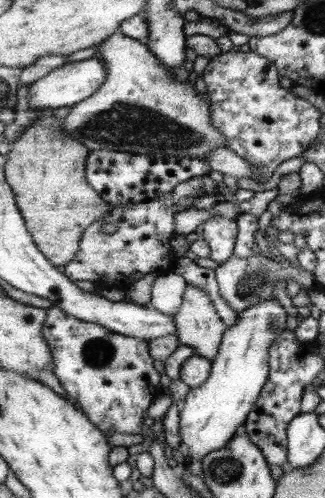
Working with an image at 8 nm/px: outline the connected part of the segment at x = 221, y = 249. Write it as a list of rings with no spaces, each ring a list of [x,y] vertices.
[[[213,214],[202,225],[202,240],[210,248],[211,260],[223,264],[235,253],[236,239],[239,233],[239,224],[233,218]]]

